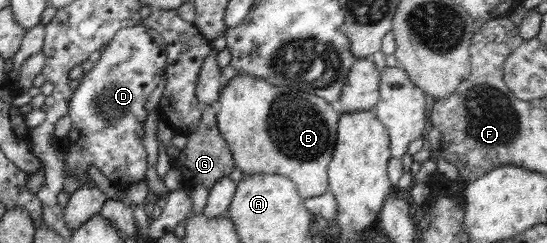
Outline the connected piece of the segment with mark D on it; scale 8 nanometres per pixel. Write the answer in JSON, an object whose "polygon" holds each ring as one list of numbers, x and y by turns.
{"polygon":[[145,24,121,29,114,42,104,51,93,69,84,75,71,101,70,115,73,120,89,120,89,124,83,124,80,140,68,148,67,172,69,176,77,176,80,187,83,187,93,182,89,170,96,166,106,176,105,181,111,180,115,186,124,188,148,178,149,152,145,146,149,120,147,102,155,94,159,82,163,80,163,74,167,72,169,45,158,30]]}

